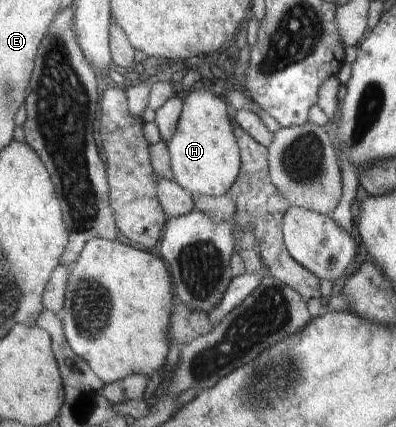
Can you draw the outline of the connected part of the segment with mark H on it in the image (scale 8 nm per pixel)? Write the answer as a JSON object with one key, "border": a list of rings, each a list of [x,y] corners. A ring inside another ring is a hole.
{"border":[[[195,86],[184,95],[177,131],[167,148],[174,181],[191,195],[219,197],[227,194],[238,181],[243,161],[234,127],[231,127],[232,114],[226,99],[210,89]]]}

